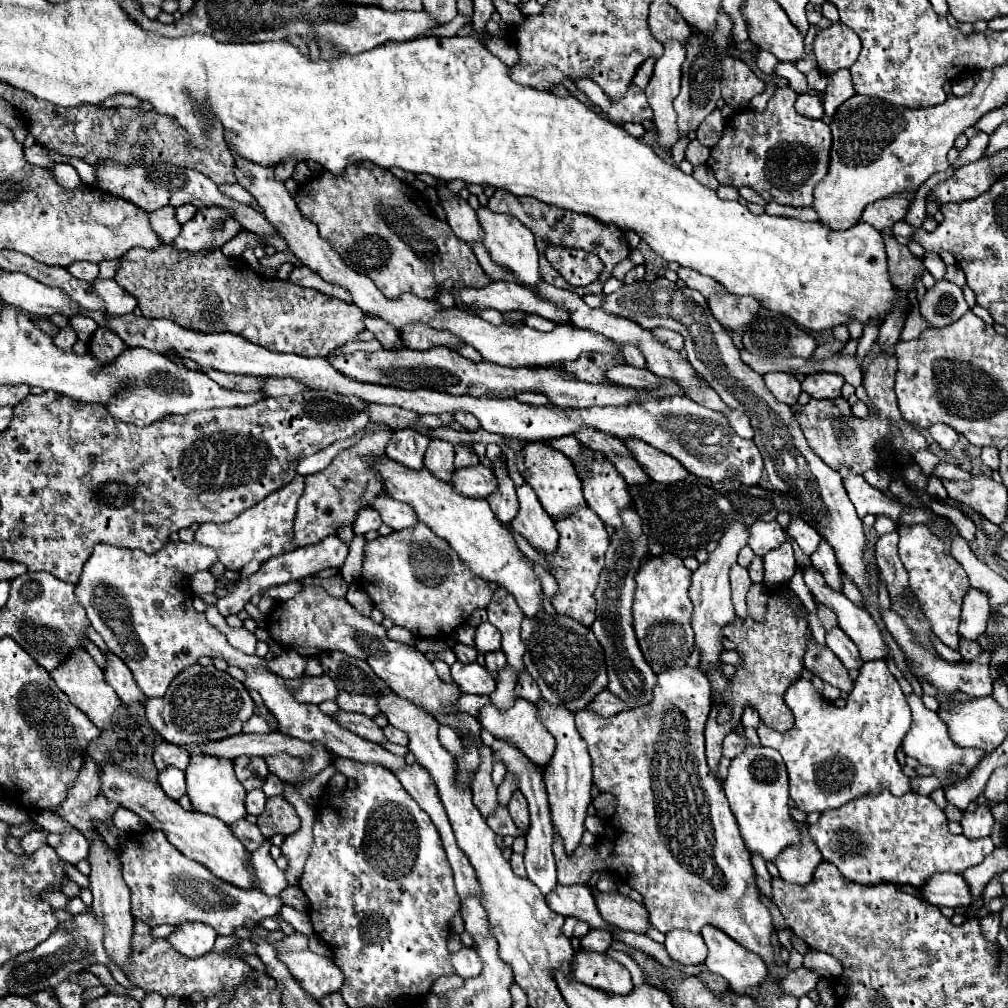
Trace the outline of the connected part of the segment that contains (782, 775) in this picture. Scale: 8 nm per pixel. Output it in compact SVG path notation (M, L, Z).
M746 743L744 751L730 763L728 777L724 779L724 793L750 853L760 853L766 861L774 861L784 847L800 843L800 833L788 813L786 765L776 749Z

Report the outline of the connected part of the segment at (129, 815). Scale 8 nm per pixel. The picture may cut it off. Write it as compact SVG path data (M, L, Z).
M124 807L116 809L116 813L112 815L112 823L120 831L140 831L146 825L136 813L132 813L130 809L124 809Z

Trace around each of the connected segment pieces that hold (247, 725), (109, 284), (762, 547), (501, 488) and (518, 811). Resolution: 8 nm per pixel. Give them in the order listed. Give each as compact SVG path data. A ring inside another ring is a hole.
M254 713L252 717L243 724L242 732L244 734L248 733L270 733L277 731L277 723L271 723L266 721L258 713Z
M114 279L108 281L94 281L96 293L104 299L106 303L106 313L110 315L126 315L136 309L136 299L128 295Z
M760 521L750 527L748 545L756 555L766 555L770 549L780 547L786 541L786 531L776 521Z
M502 455L492 463L492 471L496 475L498 487L490 497L486 497L486 501L490 503L498 521L510 523L512 517L518 513L518 499L516 499L514 481L508 475L508 469L506 469L506 463L504 463Z
M516 789L510 803L508 803L508 811L514 819L514 823L522 829L522 831L528 831L528 825L530 825L530 817L528 817L528 805L526 805L526 799L524 795Z

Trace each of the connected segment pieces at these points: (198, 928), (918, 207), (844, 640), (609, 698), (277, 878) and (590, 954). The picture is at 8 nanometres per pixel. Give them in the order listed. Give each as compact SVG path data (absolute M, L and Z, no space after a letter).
M182 923L168 935L168 943L184 957L196 959L210 953L216 941L216 931L204 923Z
M949 167L946 171L938 172L932 175L920 186L904 219L908 224L914 226L915 228L920 228L922 226L922 223L927 215L926 197L928 192L931 191L938 183L945 181L953 174L954 170L952 170L952 167Z
M832 627L832 631L826 633L826 645L834 651L834 655L844 663L844 667L848 671L860 669L864 665L864 661L858 655L856 645L852 643L852 639L840 627Z
M608 689L602 691L600 695L596 695L596 699L592 701L592 705L588 705L586 709L602 715L602 717L610 717L616 713L622 713L628 709L628 705L624 701L620 701L616 695L612 695Z
M266 839L262 843L260 849L256 849L252 853L252 863L254 863L254 869L256 869L256 875L258 875L258 881L260 881L260 891L264 891L266 895L280 895L288 883L286 883L286 877L284 877L284 871L280 871L274 863L274 859L270 857L270 839Z
M580 949L576 951L570 967L574 971L576 981L594 989L618 995L628 995L632 991L628 969L614 961L608 953Z

